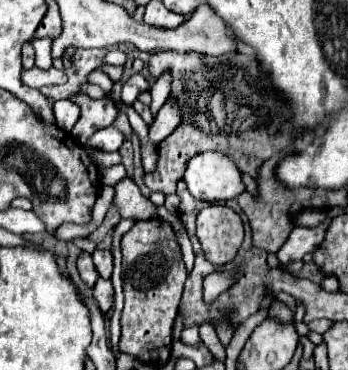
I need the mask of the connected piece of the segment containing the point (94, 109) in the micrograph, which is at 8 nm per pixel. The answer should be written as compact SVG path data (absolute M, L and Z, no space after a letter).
M77 95L71 101L81 107L81 117L79 117L79 121L75 123L75 127L71 131L71 135L81 145L85 145L87 139L95 131L99 131L103 127L109 127L115 121L115 117L117 117L117 107L107 97L103 97L103 99L91 99L87 95Z

